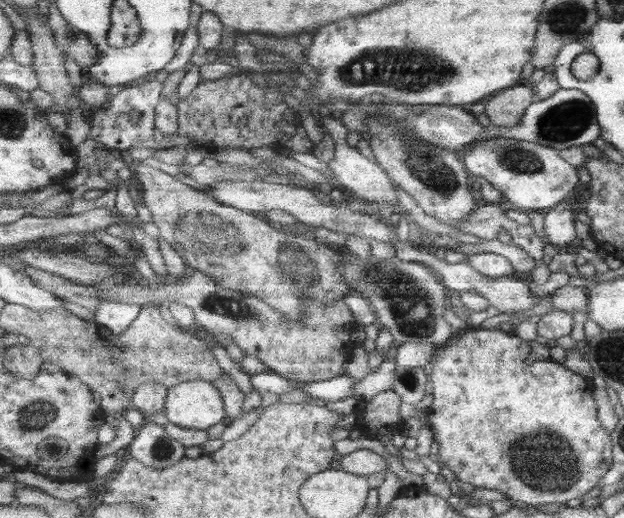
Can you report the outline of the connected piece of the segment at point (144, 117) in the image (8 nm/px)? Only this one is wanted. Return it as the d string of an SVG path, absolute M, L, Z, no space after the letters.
M152 77L148 82L135 83L126 86L116 96L112 97L104 108L93 111L93 129L91 138L106 148L129 150L140 142L150 141L156 136L157 108L162 101L164 83Z

